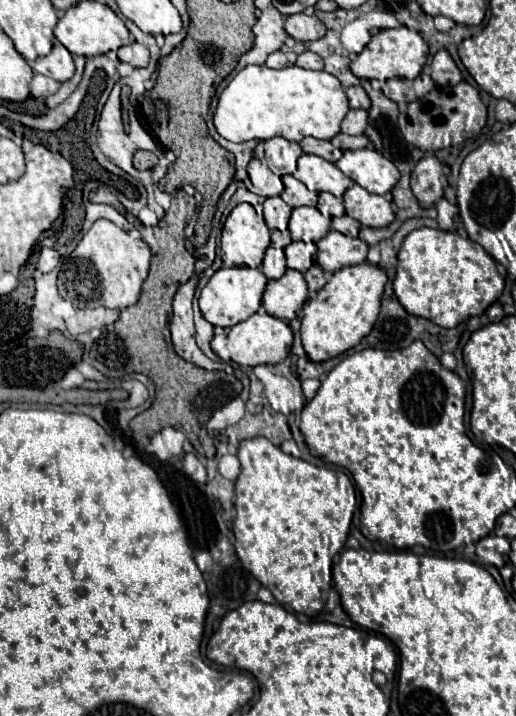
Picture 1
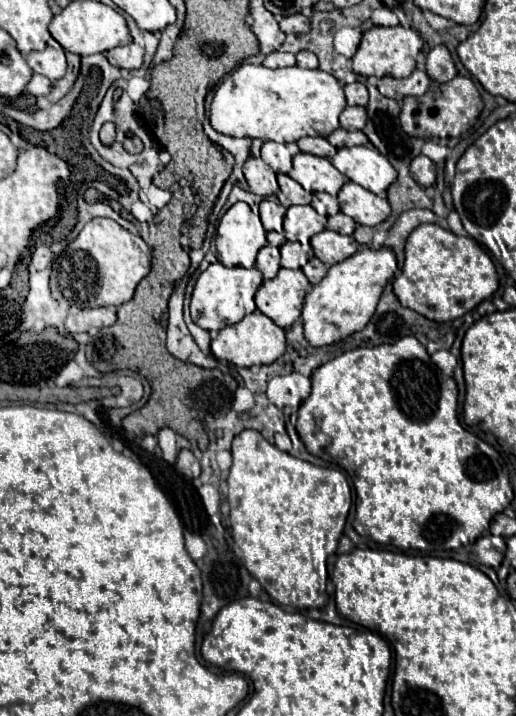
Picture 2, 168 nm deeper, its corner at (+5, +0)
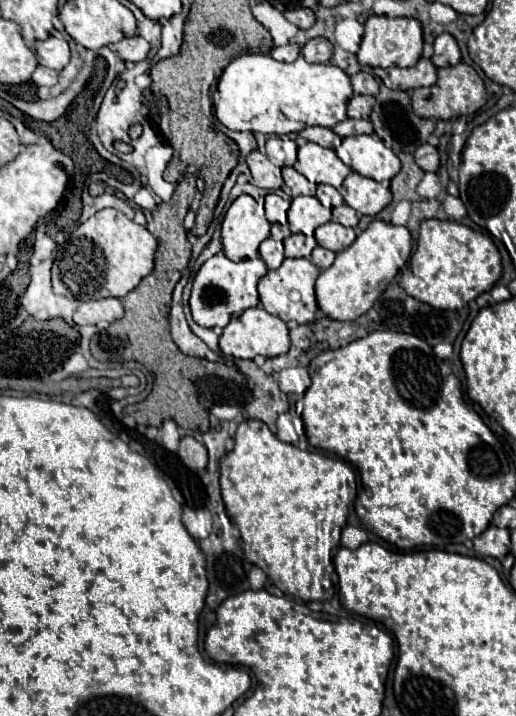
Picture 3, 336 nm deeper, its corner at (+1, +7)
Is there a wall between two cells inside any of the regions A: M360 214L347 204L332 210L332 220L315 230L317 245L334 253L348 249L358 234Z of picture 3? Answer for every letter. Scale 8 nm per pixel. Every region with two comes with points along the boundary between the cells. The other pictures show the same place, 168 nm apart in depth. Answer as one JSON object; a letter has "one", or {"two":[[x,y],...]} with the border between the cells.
{"A":{"two":[[330,220],[345,226],[352,226],[356,229]]}}

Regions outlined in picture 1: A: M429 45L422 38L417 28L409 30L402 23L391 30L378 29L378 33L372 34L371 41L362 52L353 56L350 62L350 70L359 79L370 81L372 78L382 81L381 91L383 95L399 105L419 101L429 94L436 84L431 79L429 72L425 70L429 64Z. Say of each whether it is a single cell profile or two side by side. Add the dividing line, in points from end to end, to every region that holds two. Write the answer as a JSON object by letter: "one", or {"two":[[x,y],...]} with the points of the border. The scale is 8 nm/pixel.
{"A":{"two":[[424,70],[413,79],[389,78],[382,81]]}}

